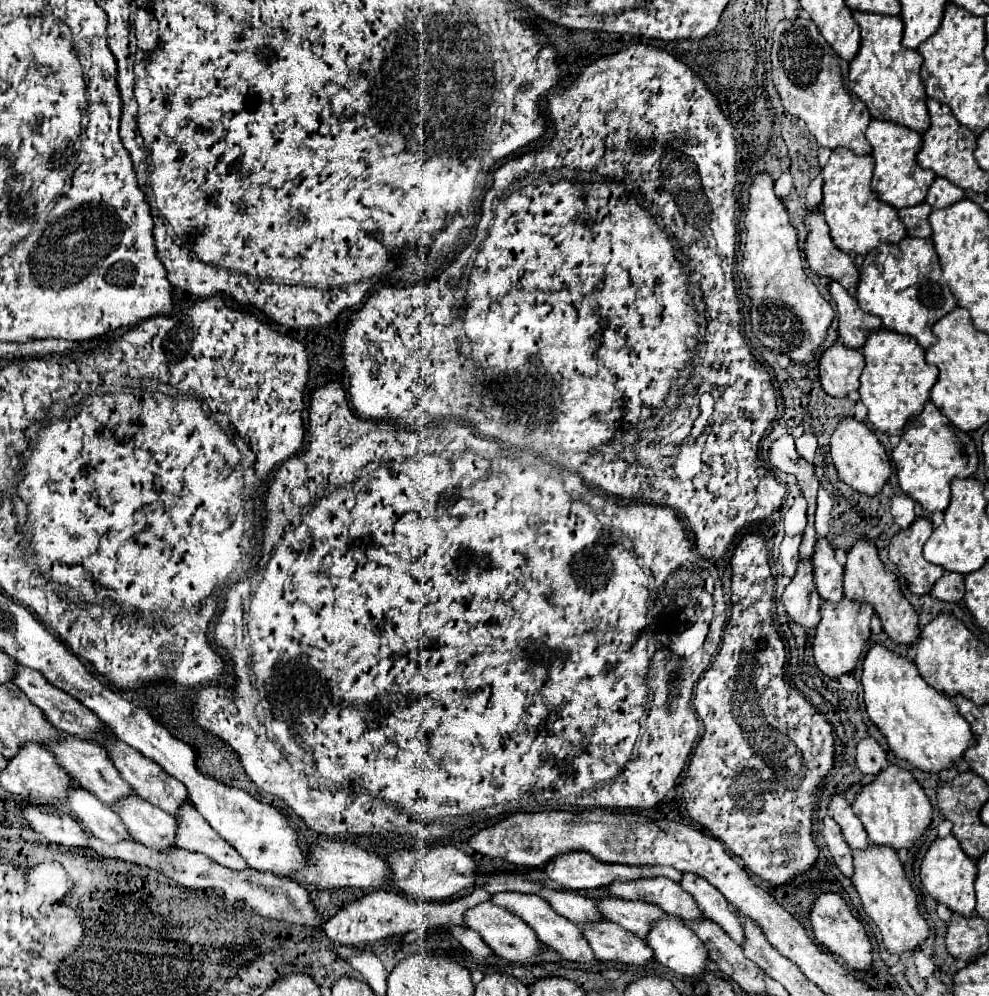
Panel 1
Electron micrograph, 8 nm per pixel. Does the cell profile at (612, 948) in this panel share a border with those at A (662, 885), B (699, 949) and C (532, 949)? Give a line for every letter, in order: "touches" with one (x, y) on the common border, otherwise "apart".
A: apart
B: touches (651, 949)
C: apart

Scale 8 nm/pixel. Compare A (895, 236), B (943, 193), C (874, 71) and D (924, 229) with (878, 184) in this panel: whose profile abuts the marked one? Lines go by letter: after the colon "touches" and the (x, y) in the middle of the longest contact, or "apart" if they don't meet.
A: touches (874, 191)
B: touches (929, 188)
C: touches (899, 124)
D: touches (911, 205)

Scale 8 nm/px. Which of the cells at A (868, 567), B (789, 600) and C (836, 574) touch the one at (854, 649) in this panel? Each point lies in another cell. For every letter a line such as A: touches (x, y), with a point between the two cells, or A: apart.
A: touches (861, 602)
B: touches (820, 614)
C: touches (833, 601)

